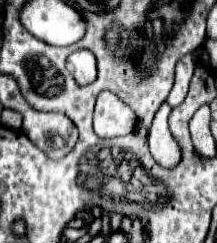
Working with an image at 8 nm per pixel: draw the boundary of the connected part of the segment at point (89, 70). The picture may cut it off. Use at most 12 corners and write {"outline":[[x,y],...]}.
{"outline":[[89,50],[67,58],[75,82],[87,86],[97,78],[97,60]]}

